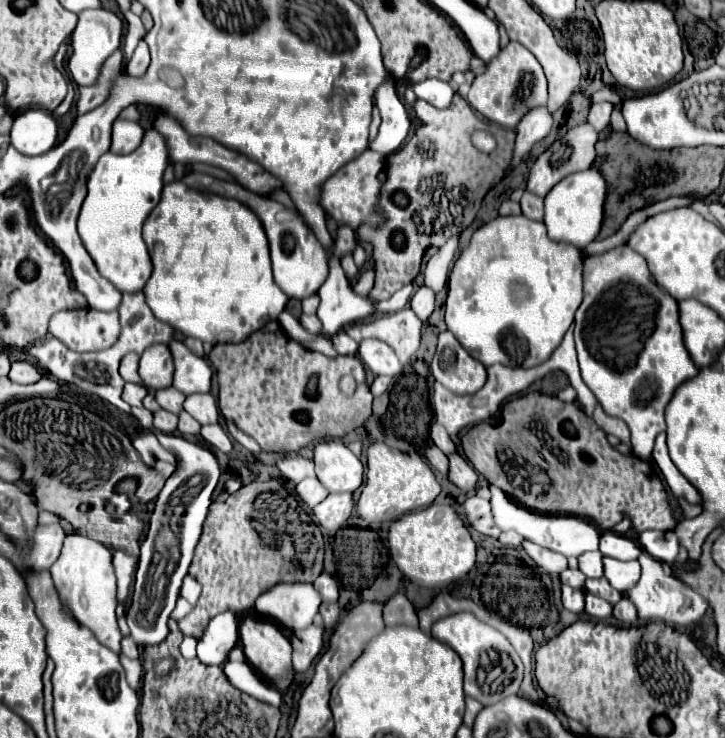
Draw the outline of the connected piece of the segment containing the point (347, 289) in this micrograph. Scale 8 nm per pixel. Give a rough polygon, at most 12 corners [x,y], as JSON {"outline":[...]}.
{"outline":[[339,261],[319,289],[323,337],[373,315]]}

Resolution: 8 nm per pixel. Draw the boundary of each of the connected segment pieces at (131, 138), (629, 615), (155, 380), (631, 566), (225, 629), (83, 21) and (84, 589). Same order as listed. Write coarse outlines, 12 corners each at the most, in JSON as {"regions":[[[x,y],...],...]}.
{"regions":[[[117,119],[111,133],[113,153],[131,153],[141,145],[137,121]],[[623,597],[613,605],[613,617],[637,623],[637,609]],[[151,345],[139,359],[145,387],[161,389],[173,381],[167,345]],[[603,557],[605,579],[621,593],[641,575],[637,561]],[[235,611],[207,625],[196,646],[205,665],[223,665],[239,639]],[[107,9],[79,13],[69,71],[93,85],[121,45],[121,19]],[[65,537],[51,576],[62,604],[121,651],[111,551]]]}

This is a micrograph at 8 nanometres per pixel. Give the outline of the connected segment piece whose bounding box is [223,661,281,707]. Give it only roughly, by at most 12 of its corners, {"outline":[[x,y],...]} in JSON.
{"outline":[[225,663],[231,685],[279,707],[281,693],[265,685],[249,663]]}

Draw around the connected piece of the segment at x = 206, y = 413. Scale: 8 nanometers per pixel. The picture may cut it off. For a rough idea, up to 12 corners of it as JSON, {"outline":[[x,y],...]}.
{"outline":[[211,393],[187,395],[183,409],[201,425],[217,423],[219,409]]}

